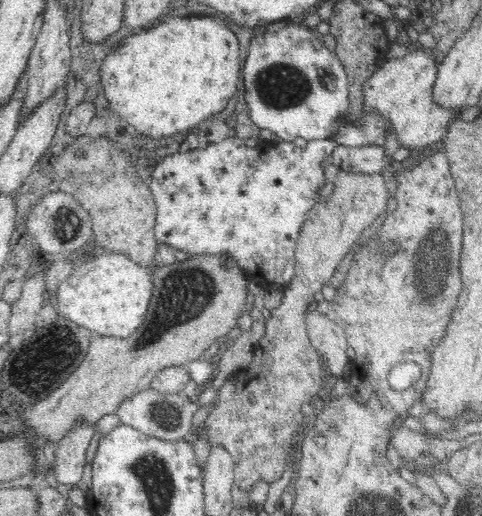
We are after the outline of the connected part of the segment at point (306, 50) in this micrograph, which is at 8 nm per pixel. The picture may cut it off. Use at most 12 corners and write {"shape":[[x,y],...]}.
{"shape":[[305,23],[255,36],[253,124],[325,140],[348,112],[339,57]]}

